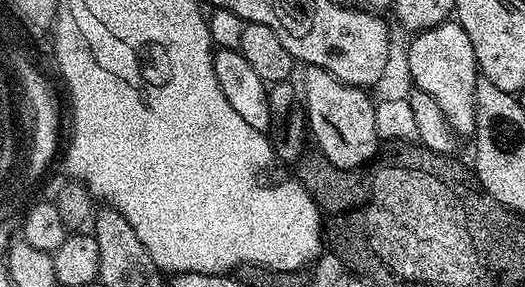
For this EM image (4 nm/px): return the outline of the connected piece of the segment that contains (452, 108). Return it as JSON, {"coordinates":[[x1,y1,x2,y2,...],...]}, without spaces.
{"coordinates":[[455,19,443,20,438,26,425,28,411,37,408,44,408,72,417,89,434,98,449,128,457,137,471,137,476,131,476,82,478,69,470,34]]}

